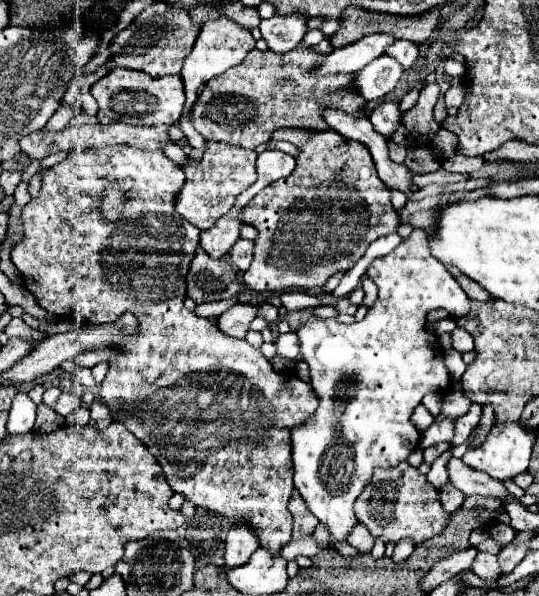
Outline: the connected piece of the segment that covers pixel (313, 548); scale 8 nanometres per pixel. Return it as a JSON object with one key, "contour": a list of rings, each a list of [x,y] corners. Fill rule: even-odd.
{"contour":[[[304,535],[304,537],[298,537],[298,539],[292,539],[290,543],[286,543],[282,547],[282,555],[290,561],[290,559],[296,559],[298,555],[306,555],[306,557],[314,557],[322,551],[322,545],[316,541],[314,535]]]}

